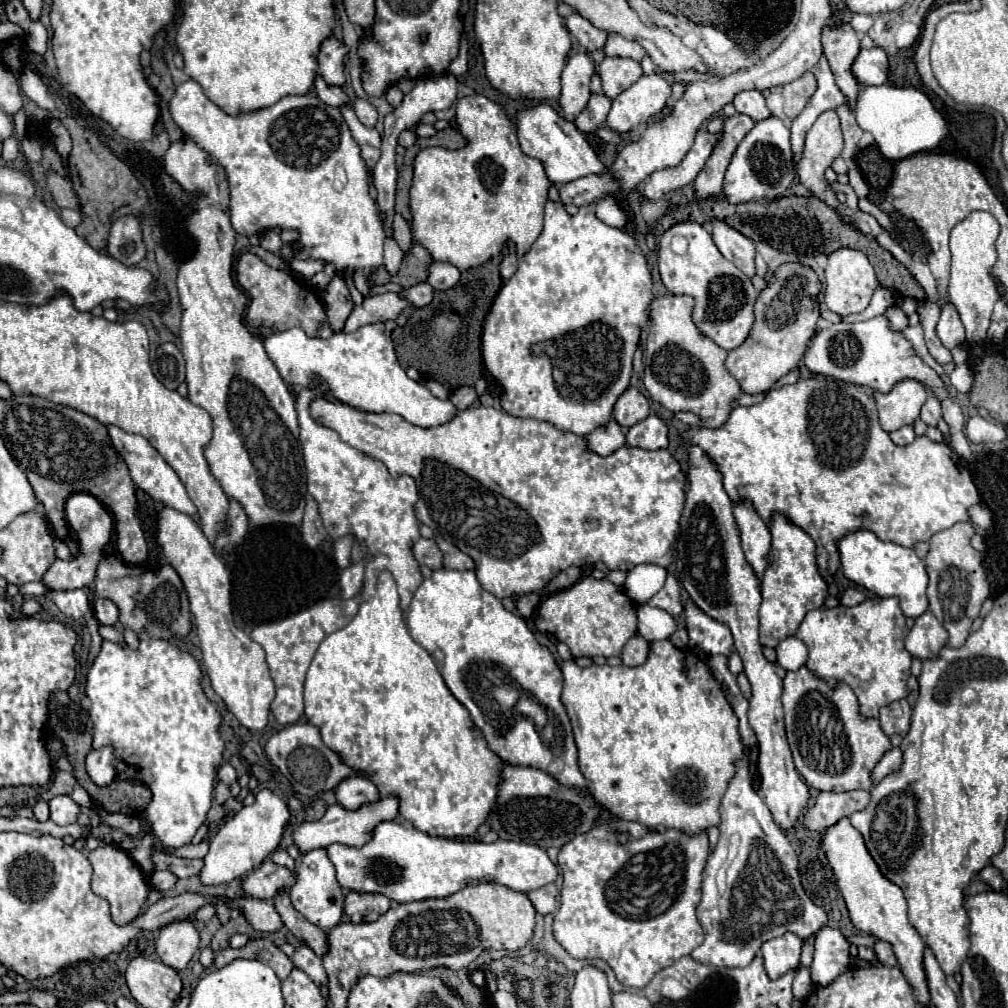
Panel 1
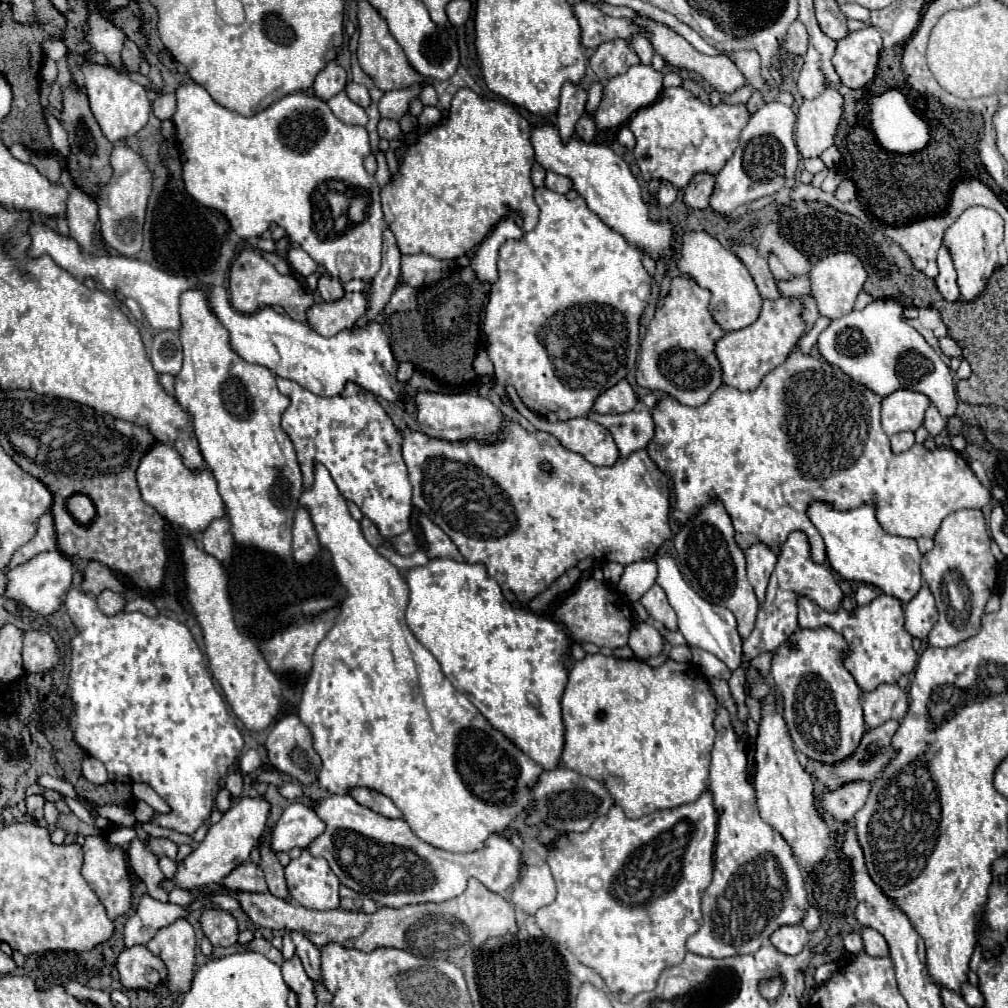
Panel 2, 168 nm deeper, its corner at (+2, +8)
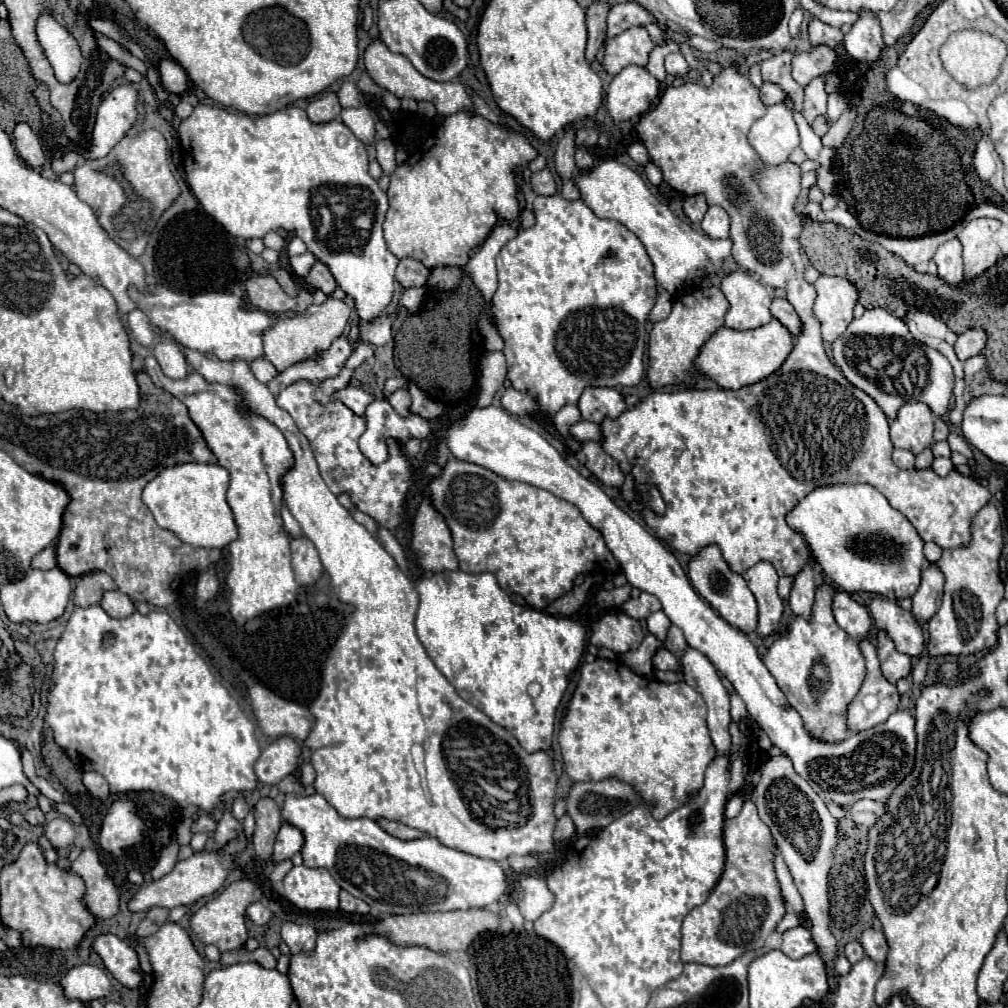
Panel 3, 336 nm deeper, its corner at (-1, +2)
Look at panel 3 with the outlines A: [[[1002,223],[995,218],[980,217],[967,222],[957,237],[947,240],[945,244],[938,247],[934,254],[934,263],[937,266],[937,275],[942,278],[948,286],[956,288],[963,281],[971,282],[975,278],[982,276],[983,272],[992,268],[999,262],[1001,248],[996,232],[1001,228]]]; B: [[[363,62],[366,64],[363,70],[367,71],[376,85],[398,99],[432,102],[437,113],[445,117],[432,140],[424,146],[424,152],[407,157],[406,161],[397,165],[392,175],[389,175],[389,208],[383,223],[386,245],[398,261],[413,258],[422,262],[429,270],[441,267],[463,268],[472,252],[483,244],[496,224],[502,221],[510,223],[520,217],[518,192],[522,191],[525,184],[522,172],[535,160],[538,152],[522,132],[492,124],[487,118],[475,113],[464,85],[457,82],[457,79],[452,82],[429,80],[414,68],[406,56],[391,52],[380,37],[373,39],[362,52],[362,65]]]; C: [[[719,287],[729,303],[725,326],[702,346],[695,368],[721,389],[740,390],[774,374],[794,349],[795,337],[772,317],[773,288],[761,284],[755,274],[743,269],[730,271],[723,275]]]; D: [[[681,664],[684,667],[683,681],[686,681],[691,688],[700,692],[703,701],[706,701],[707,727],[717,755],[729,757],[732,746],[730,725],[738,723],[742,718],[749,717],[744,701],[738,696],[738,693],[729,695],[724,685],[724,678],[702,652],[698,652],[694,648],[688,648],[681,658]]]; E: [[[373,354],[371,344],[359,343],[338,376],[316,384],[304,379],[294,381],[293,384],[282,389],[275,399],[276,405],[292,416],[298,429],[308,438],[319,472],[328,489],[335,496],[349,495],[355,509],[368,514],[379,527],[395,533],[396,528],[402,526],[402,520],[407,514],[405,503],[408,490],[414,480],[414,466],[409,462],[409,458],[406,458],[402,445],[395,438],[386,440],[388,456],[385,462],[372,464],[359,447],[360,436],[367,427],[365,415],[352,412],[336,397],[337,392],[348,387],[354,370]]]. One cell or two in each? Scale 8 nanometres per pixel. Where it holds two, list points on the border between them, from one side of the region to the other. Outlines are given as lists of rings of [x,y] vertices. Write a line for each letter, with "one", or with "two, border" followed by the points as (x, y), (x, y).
A: two, border (957, 237), (962, 249), (962, 272), (965, 280)
B: two, border (473, 112), (460, 109), (445, 117)
C: two, border (772, 319), (752, 329), (740, 330), (724, 327)
D: two, border (730, 695), (730, 715), (733, 722)
E: one

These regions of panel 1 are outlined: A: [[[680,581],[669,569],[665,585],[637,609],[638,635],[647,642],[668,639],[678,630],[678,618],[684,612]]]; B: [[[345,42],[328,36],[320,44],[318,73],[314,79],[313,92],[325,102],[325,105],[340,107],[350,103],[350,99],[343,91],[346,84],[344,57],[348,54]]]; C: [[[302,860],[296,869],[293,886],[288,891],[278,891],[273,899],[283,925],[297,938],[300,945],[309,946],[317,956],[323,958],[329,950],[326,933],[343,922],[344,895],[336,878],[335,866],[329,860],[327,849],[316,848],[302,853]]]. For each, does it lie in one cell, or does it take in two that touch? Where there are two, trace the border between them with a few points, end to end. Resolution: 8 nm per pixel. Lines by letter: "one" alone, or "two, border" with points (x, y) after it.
A: two, border (646, 603), (664, 609), (675, 618)
B: two, border (318, 72), (329, 84), (342, 87)
C: two, border (288, 891), (290, 903), (305, 918), (327, 931)

